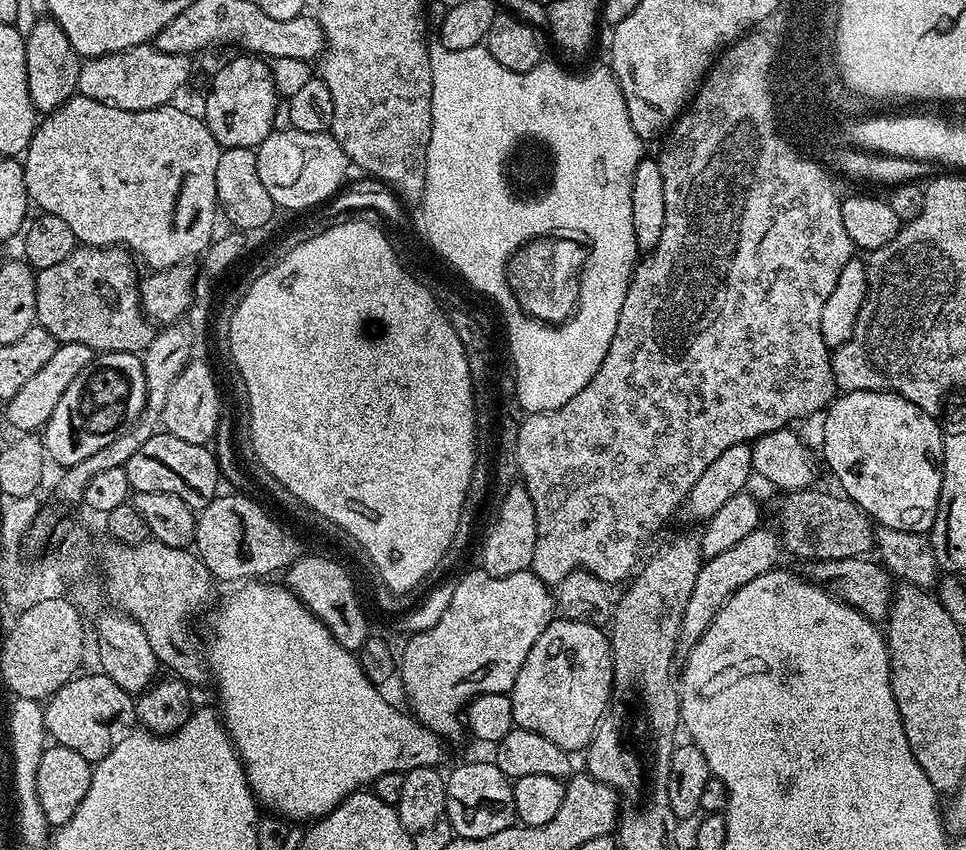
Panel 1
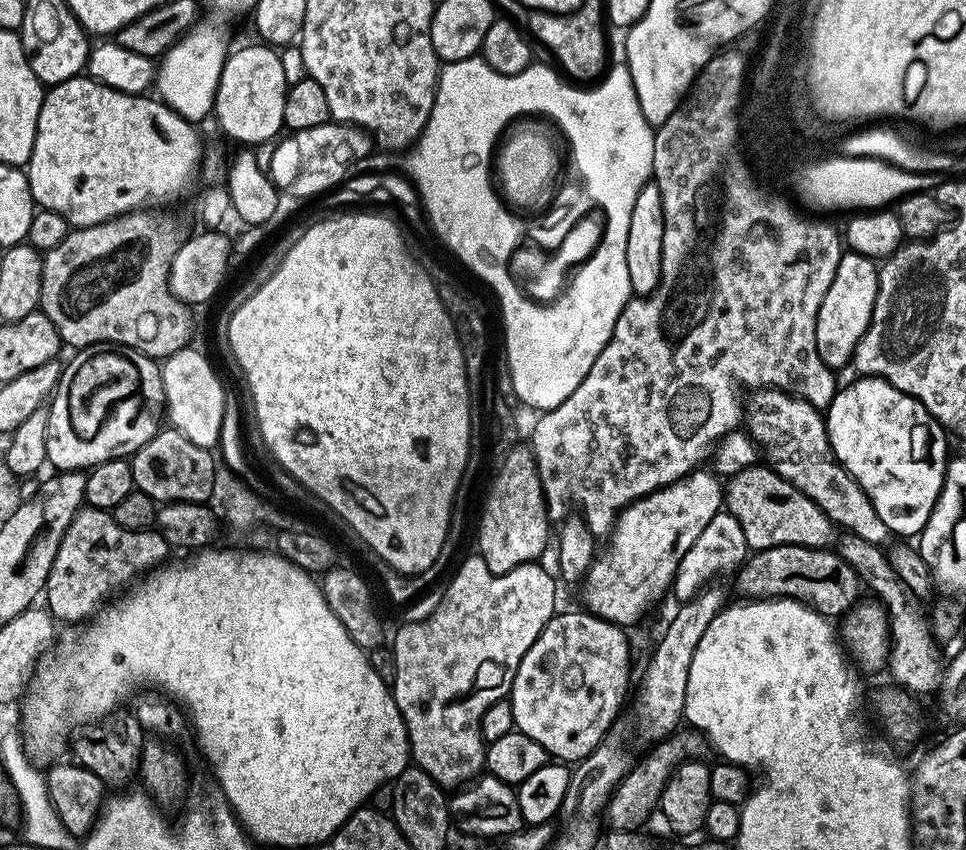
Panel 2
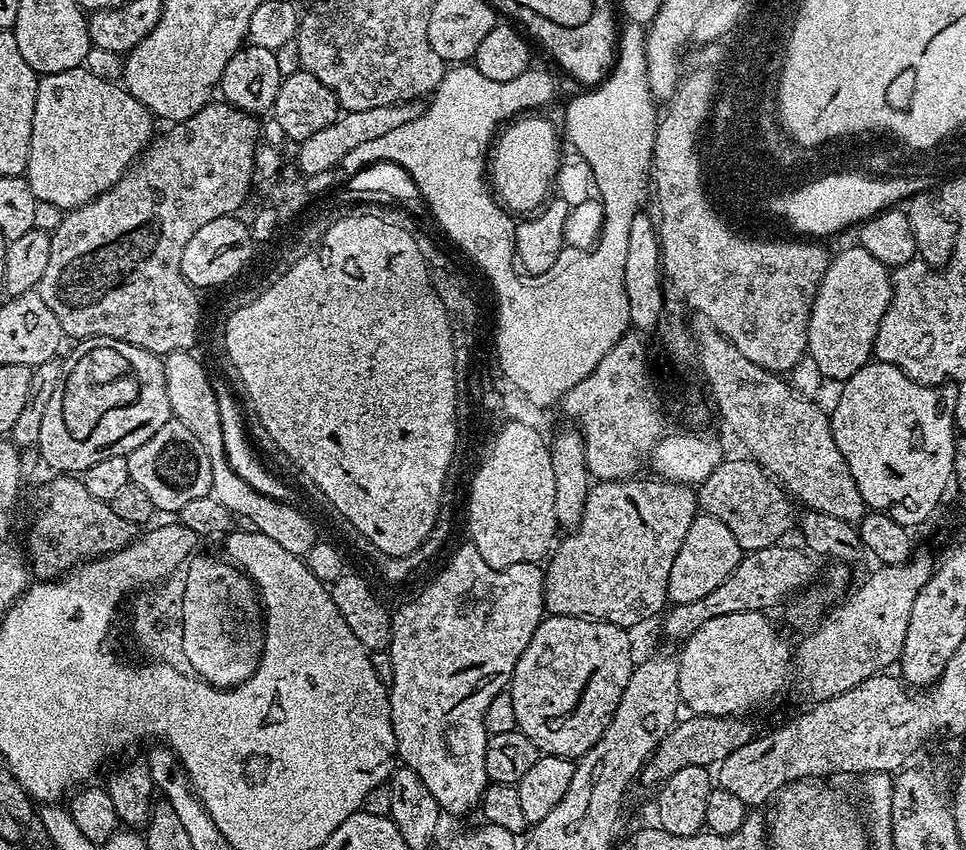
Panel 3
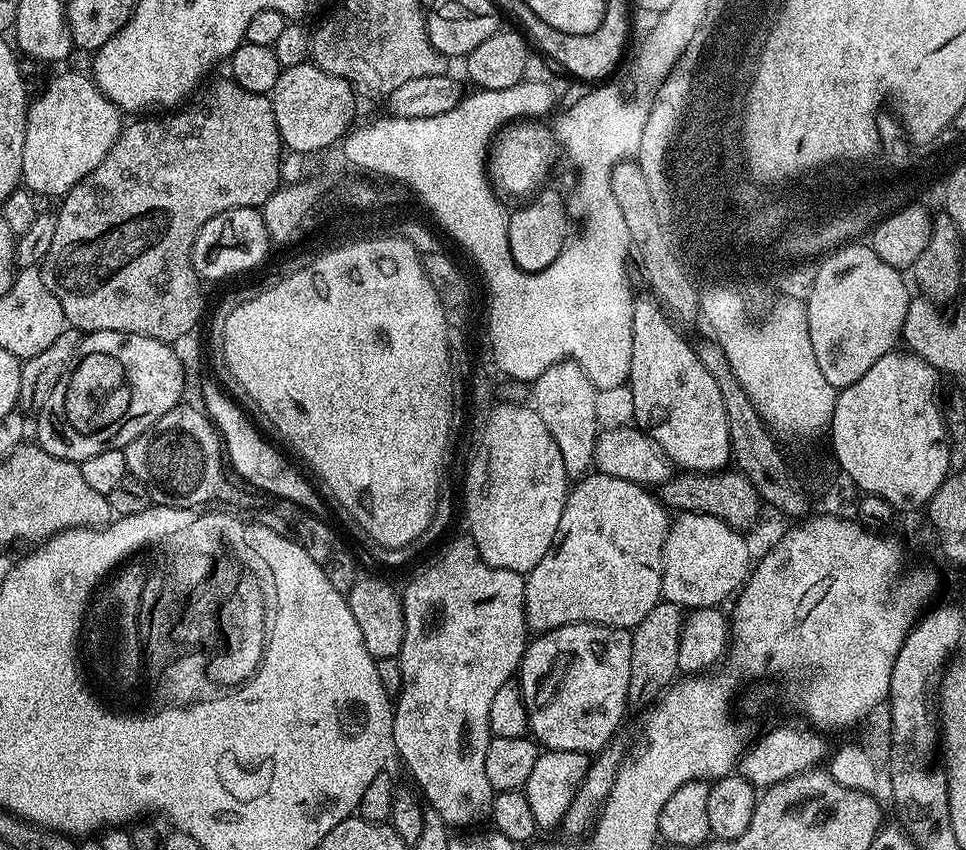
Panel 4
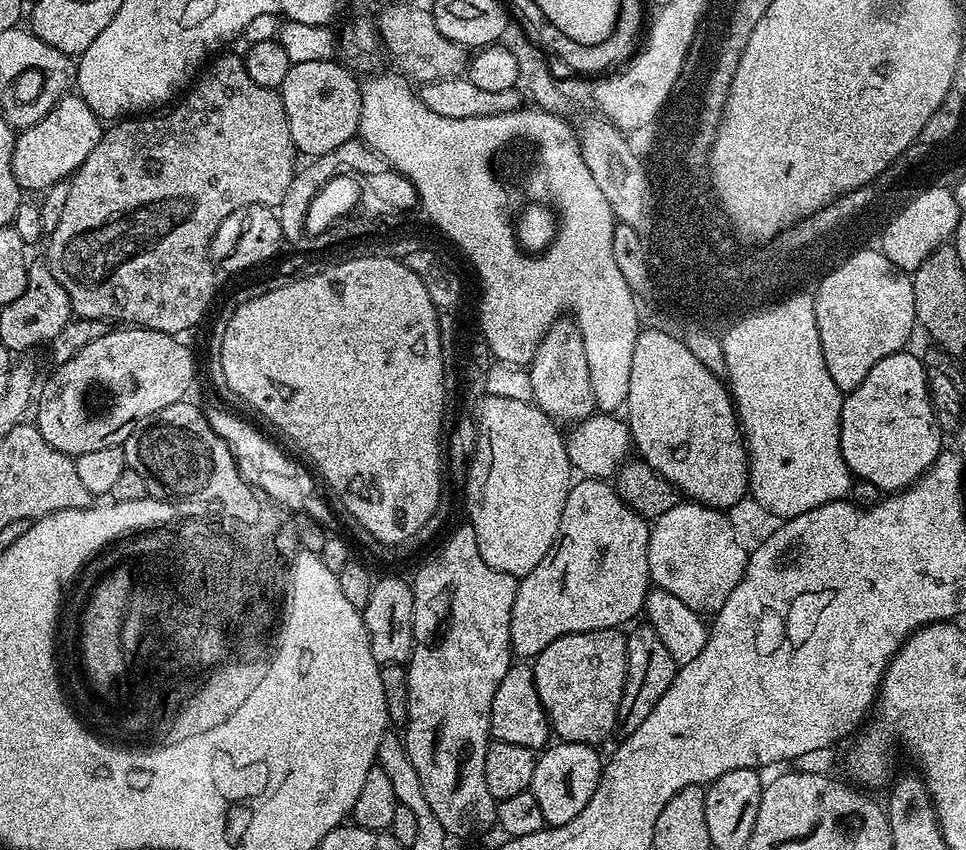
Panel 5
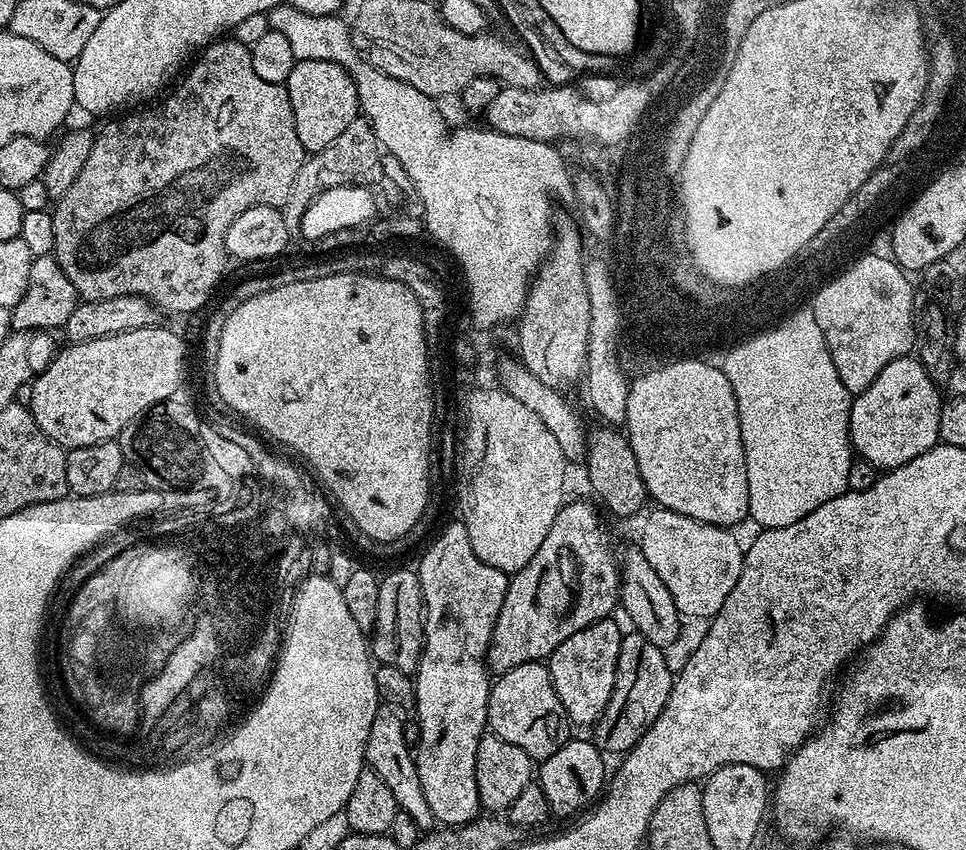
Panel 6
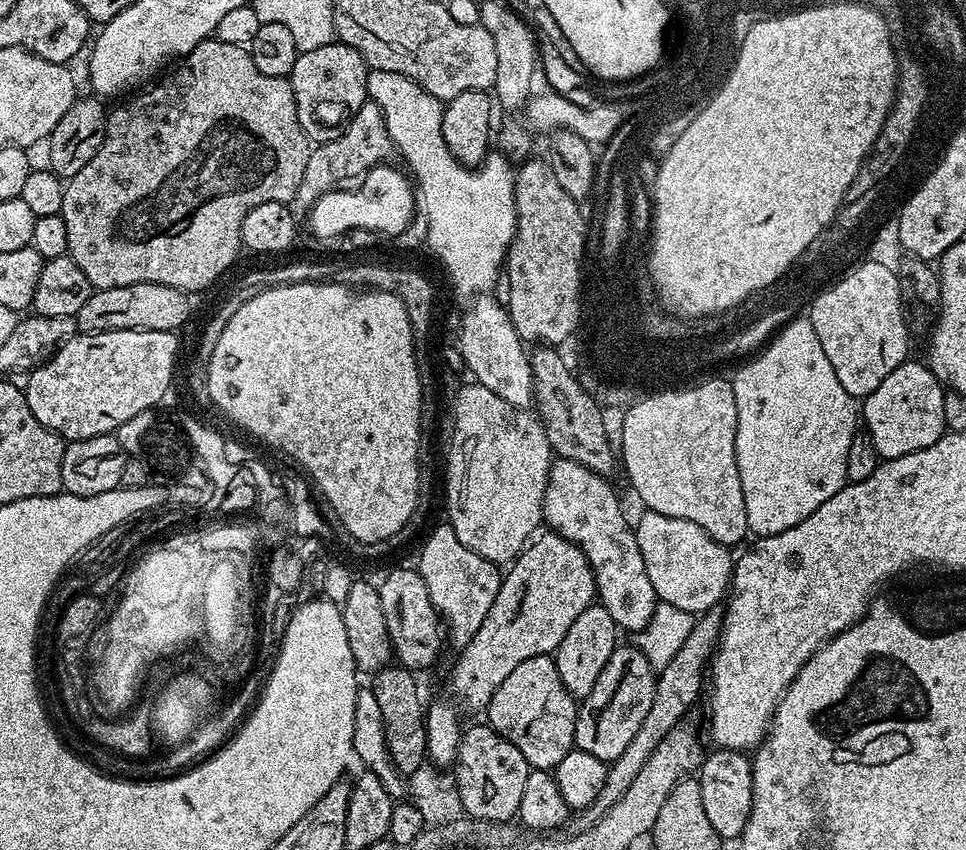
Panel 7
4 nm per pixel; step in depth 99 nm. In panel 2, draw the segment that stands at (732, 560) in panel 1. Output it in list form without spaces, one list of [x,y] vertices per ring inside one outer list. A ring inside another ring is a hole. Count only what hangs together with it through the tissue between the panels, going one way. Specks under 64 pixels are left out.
[[[709,586],[700,591],[692,600],[683,601],[680,609],[672,616],[672,621],[664,628],[664,637],[656,644],[656,650],[648,662],[648,669],[640,680],[640,689],[635,689],[636,722],[641,732],[650,742],[659,742],[672,735],[681,727],[686,706],[686,678],[690,678],[690,662],[694,650],[706,634],[706,626],[726,607],[724,592],[717,586]]]

